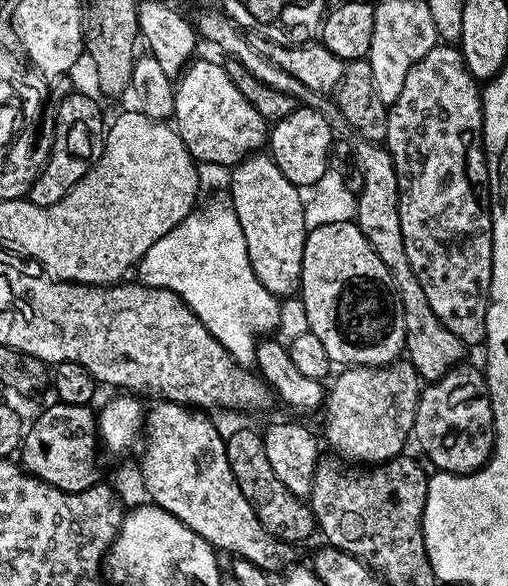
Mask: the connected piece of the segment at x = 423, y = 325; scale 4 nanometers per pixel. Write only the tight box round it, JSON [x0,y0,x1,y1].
[353,139,468,381]

